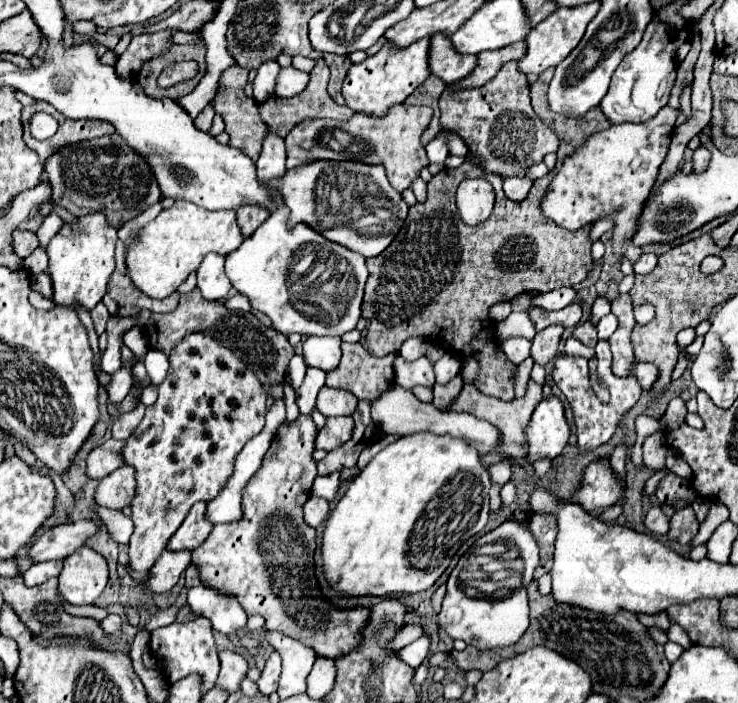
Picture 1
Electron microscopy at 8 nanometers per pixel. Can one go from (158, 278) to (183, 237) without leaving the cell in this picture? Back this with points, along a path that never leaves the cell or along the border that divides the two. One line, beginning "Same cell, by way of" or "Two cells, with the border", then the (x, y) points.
Same cell, by way of (172, 260)

